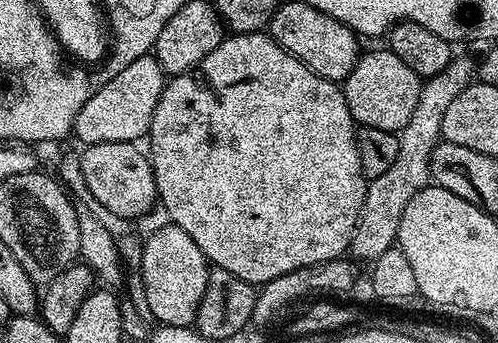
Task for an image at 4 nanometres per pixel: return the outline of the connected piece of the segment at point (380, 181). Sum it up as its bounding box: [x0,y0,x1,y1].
[349,56,473,263]

